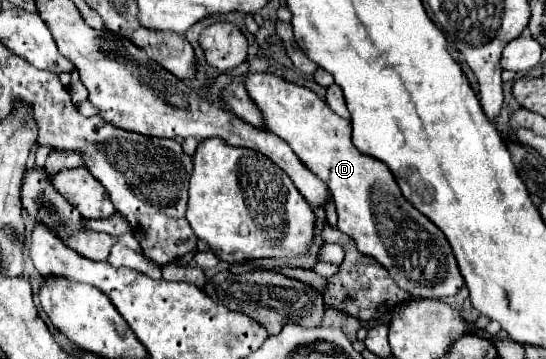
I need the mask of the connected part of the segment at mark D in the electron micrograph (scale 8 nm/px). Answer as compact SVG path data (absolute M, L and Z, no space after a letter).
M248 73L244 79L244 87L250 93L250 99L254 101L256 109L262 113L266 129L278 135L280 139L284 139L292 147L292 151L300 157L300 161L316 177L328 183L338 211L338 229L346 233L350 239L354 239L362 253L382 263L390 271L392 279L398 283L400 289L408 291L412 297L428 297L428 299L452 297L460 291L464 279L460 275L452 247L446 241L444 233L428 217L418 213L418 209L414 209L406 201L406 197L402 197L402 191L398 189L398 183L394 181L394 175L390 173L388 165L382 165L382 161L374 157L366 157L364 153L358 153L358 149L350 139L352 125L348 119L338 117L314 91L298 87L274 73Z

